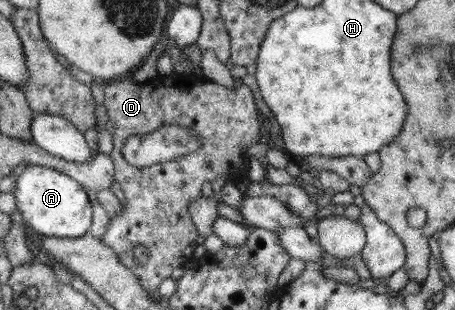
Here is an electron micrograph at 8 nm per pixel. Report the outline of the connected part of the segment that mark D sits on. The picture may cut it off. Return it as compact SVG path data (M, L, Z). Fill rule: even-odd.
M172 73L159 75L146 83L136 83L125 76L120 80L109 81L104 86L104 106L108 112L108 121L114 124L112 139L114 150L109 155L115 165L115 180L126 197L126 206L122 206L120 216L112 216L102 236L102 242L116 252L120 263L132 271L148 292L157 292L162 280L170 277L172 271L183 267L192 259L197 246L199 232L189 215L188 206L203 196L203 185L214 182L218 178L226 178L226 182L236 184L237 181L251 182L248 177L249 158L247 149L251 144L265 139L261 135L260 120L254 103L252 90L242 84L240 87L226 88L205 78L204 75L190 73ZM175 125L190 130L199 139L199 148L177 161L162 162L146 167L131 166L124 160L122 152L126 139L134 135L146 135L158 128Z

